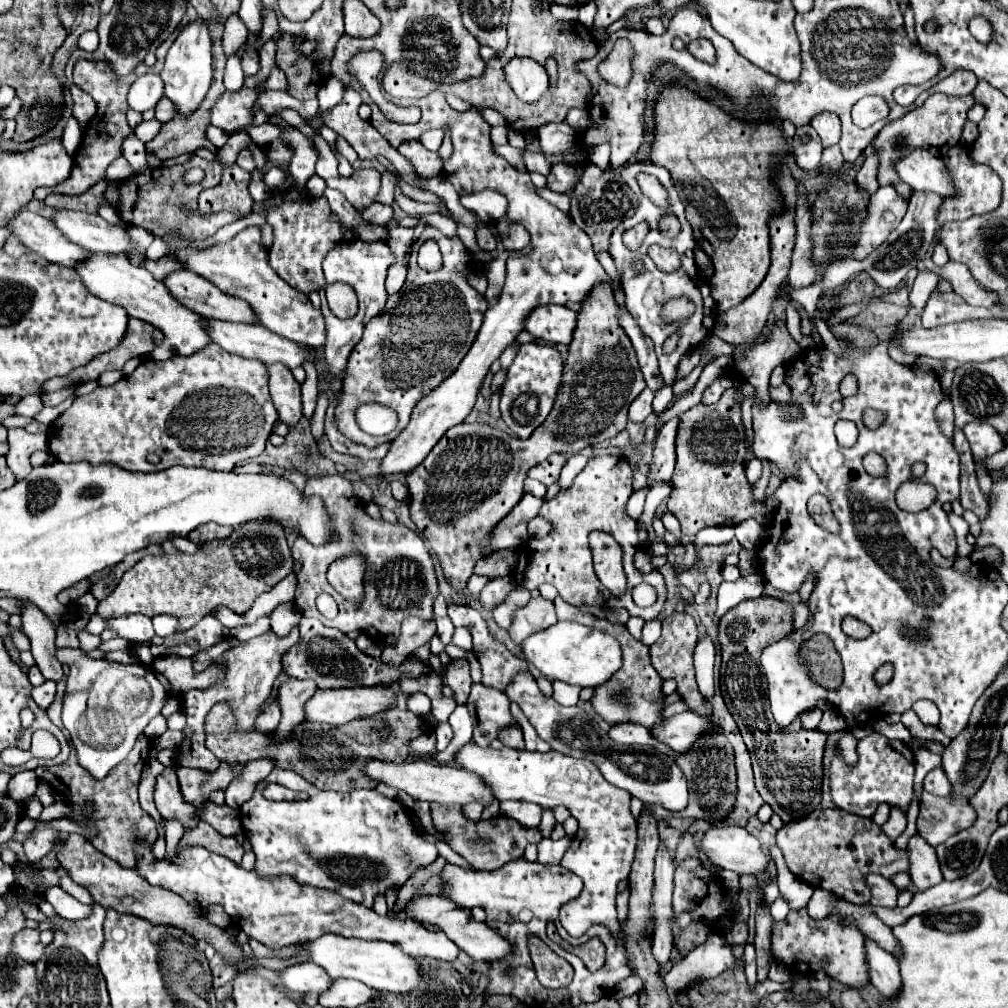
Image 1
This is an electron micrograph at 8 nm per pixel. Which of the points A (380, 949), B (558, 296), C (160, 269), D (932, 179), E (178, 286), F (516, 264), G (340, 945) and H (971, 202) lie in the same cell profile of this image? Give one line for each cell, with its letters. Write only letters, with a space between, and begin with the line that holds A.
A G
B F
C
D
E
H

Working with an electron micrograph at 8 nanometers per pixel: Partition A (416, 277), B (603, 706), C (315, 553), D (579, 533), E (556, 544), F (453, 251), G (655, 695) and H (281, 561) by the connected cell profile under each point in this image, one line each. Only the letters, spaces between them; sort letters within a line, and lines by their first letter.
A F
B G
C
D E
H

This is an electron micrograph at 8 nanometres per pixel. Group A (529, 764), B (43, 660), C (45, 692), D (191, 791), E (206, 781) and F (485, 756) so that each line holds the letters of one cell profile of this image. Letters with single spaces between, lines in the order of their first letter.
A F
B
C
D E

